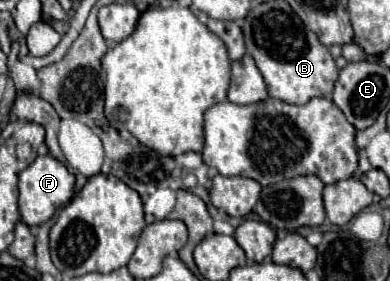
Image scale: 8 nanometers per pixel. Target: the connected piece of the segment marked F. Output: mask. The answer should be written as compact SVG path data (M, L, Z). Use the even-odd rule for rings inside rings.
M51 155L37 157L25 171L19 173L19 215L21 215L21 221L29 227L49 221L55 215L55 211L73 197L73 185L75 185L75 177L65 169L65 165L61 165Z

